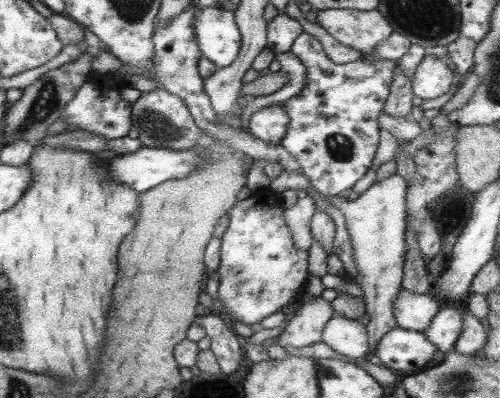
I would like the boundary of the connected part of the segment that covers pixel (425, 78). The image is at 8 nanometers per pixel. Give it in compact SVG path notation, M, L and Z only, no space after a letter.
M424 55L416 65L411 82L412 94L421 100L430 100L446 94L450 84L456 80L453 72L445 65L444 59Z

